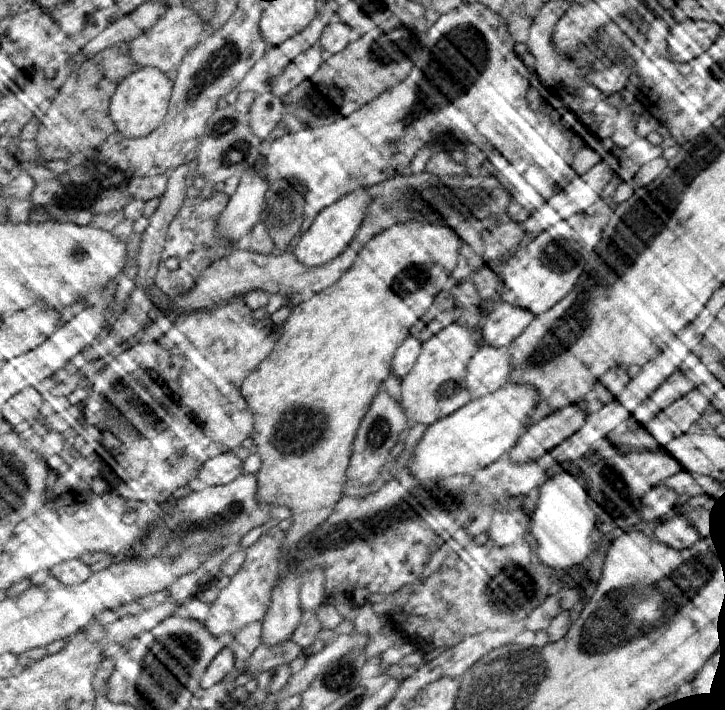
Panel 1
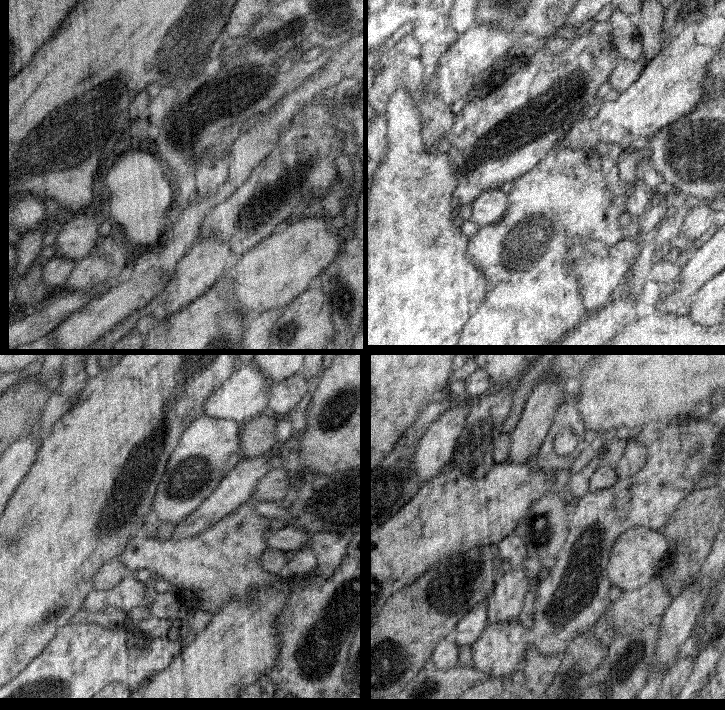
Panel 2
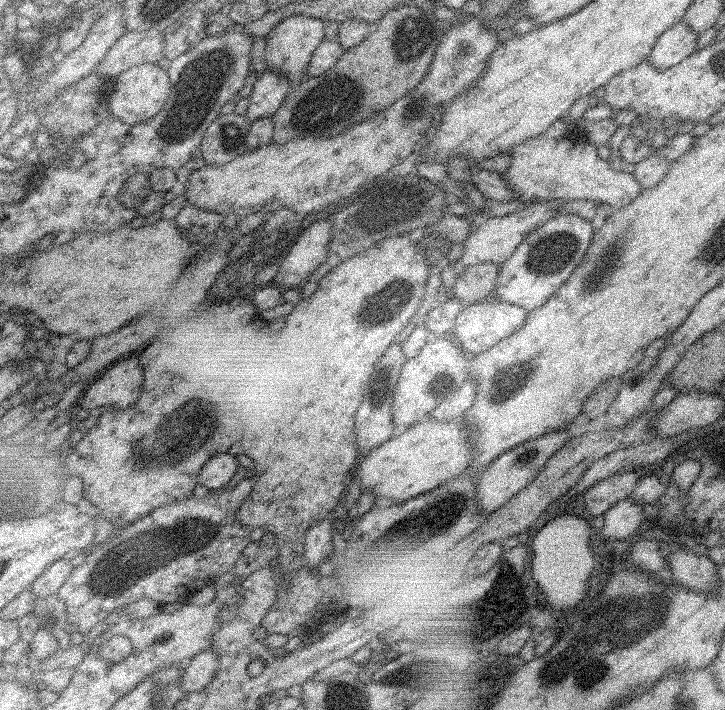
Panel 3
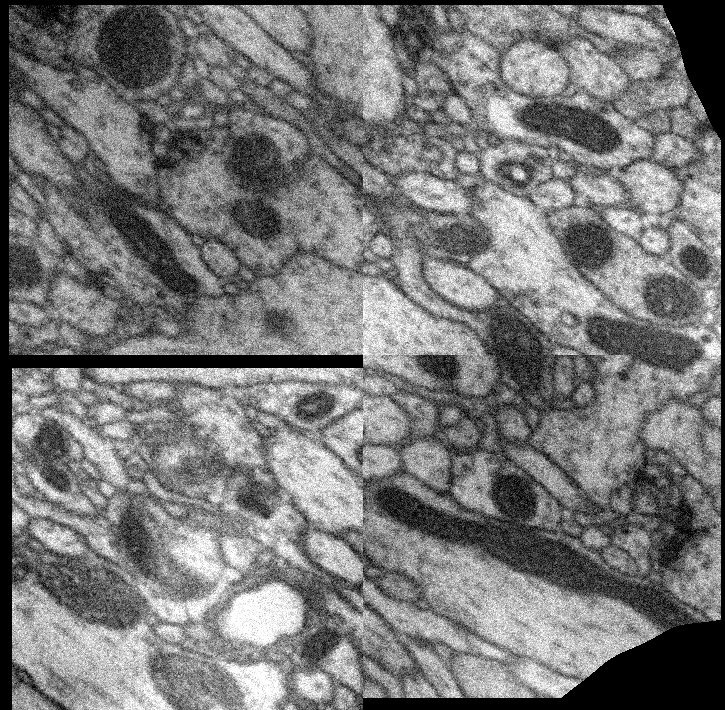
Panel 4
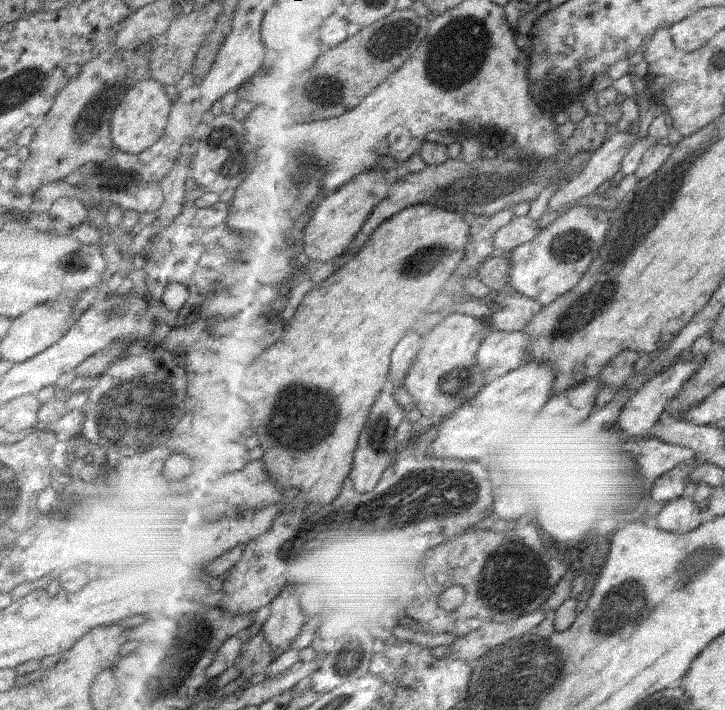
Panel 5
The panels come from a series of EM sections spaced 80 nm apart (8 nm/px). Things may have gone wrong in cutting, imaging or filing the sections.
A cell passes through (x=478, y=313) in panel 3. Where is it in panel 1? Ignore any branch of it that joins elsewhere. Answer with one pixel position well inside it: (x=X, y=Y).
(x=506, y=323)

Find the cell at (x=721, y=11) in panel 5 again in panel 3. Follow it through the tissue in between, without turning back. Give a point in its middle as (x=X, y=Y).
(x=679, y=42)

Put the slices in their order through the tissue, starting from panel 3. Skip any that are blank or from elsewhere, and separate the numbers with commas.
3, 2, 4, 1, 5

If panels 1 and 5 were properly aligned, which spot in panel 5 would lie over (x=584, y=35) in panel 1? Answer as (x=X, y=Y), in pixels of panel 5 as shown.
(x=586, y=26)

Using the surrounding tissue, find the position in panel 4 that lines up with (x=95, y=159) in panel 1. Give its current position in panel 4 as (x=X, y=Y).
(x=462, y=44)

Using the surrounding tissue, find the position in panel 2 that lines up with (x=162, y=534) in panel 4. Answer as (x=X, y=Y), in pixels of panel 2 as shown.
(x=233, y=117)

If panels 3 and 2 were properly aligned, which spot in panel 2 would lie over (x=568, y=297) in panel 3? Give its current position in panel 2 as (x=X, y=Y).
(x=168, y=437)

